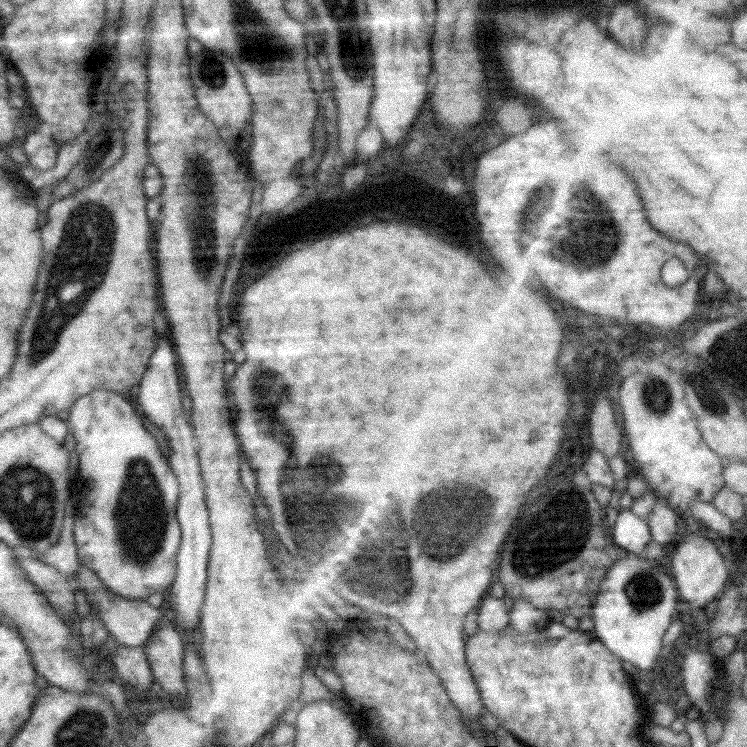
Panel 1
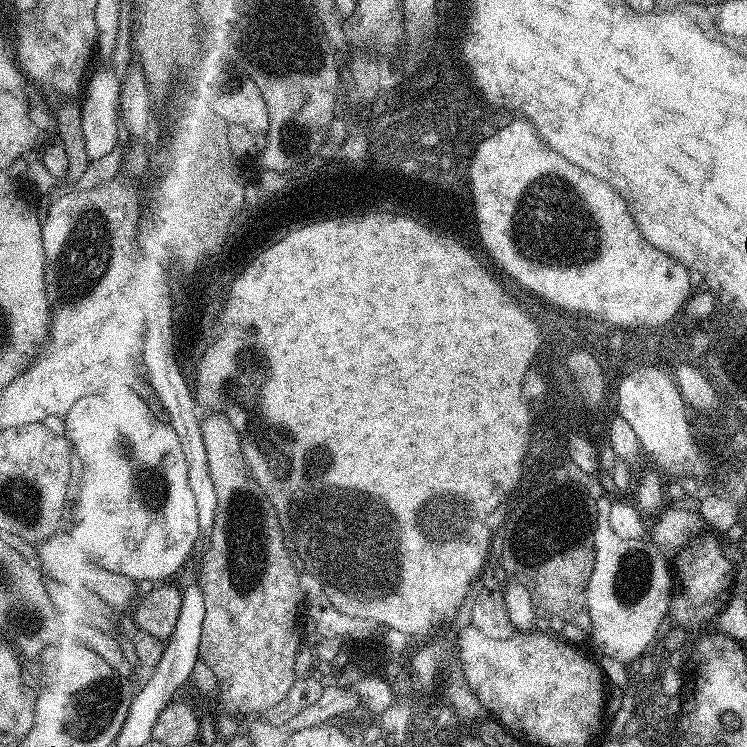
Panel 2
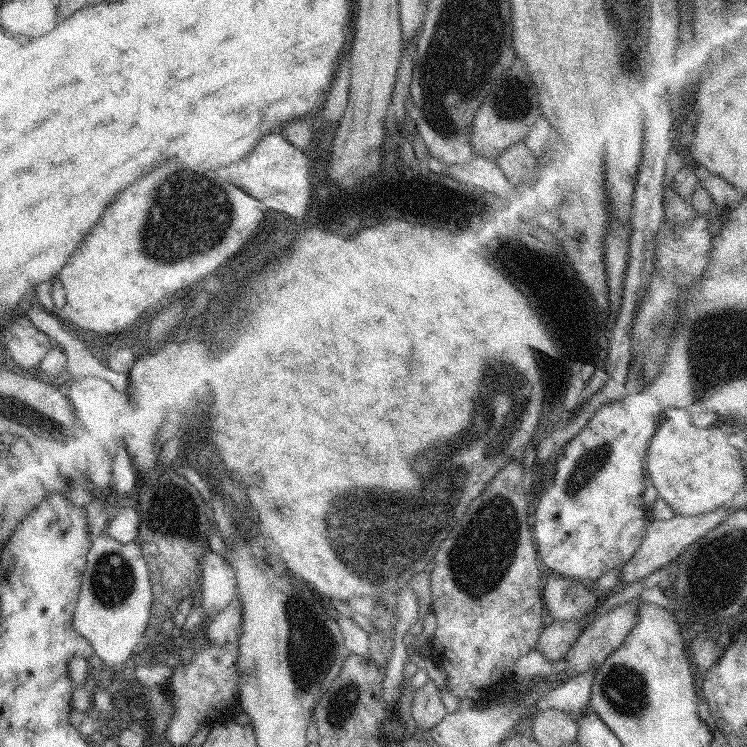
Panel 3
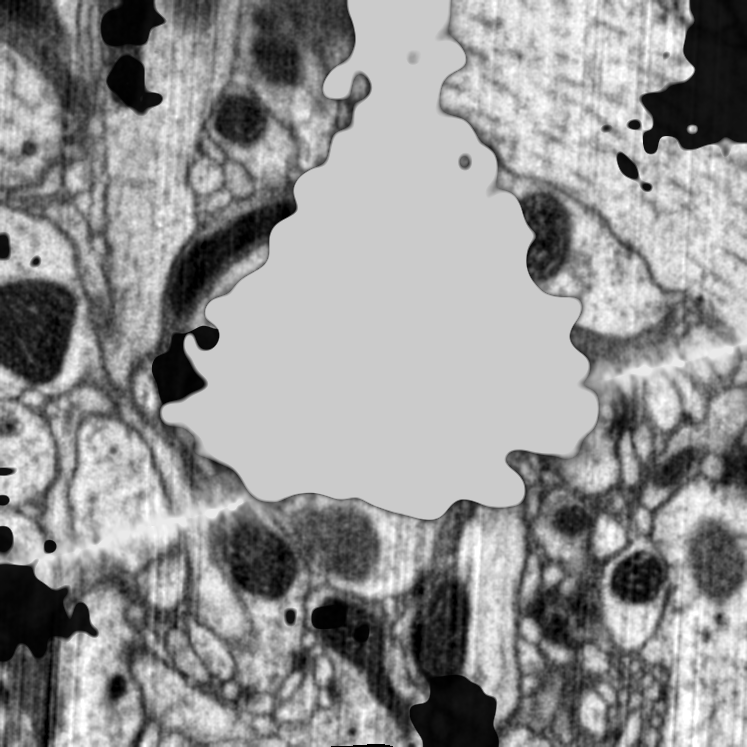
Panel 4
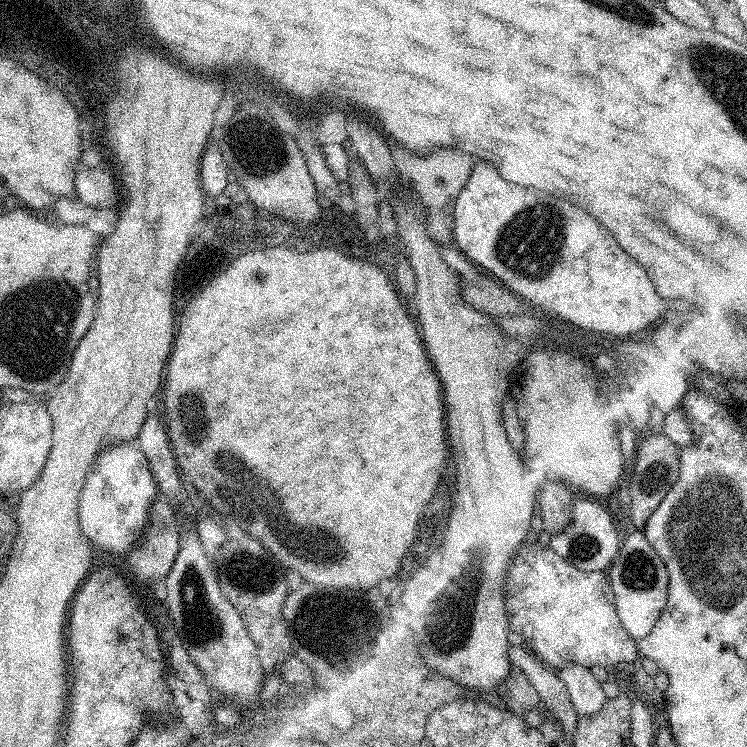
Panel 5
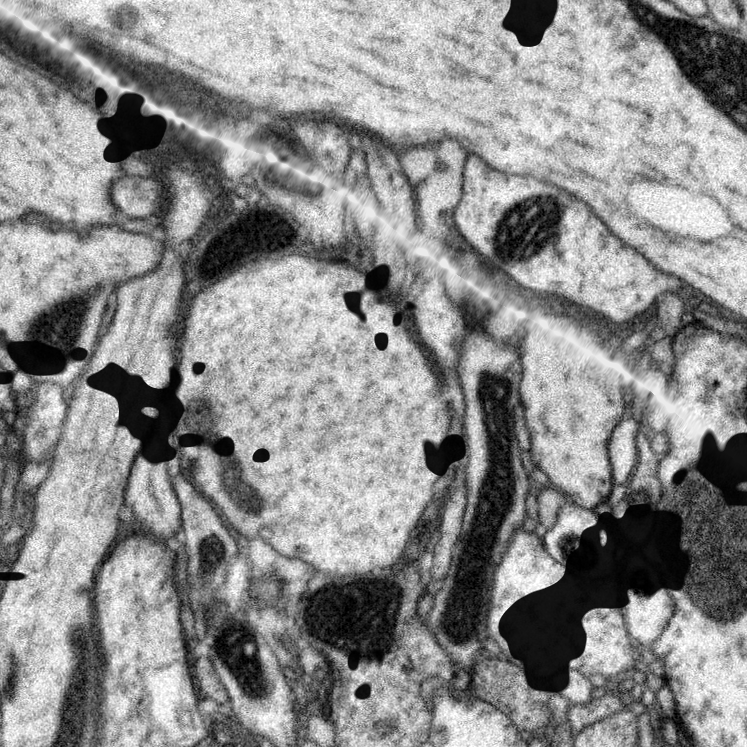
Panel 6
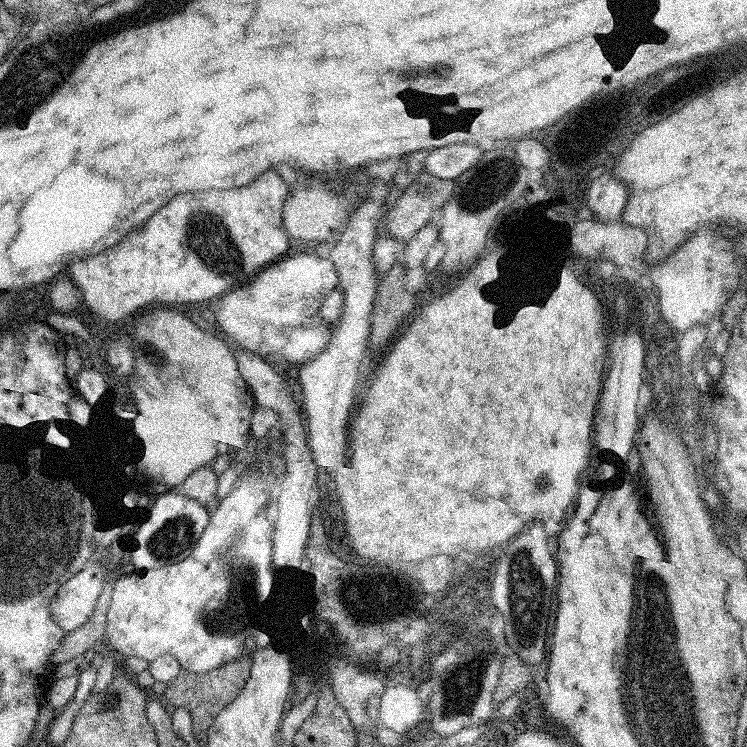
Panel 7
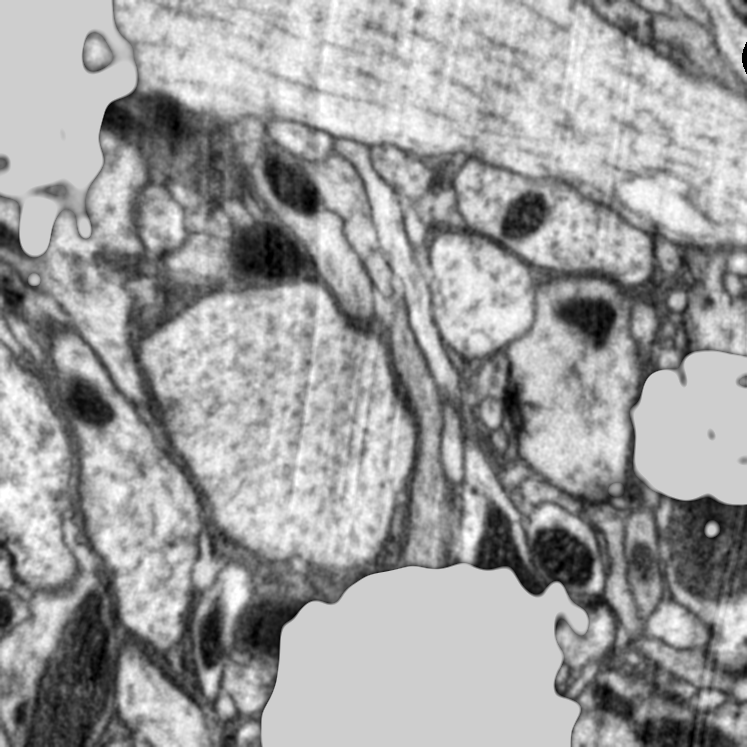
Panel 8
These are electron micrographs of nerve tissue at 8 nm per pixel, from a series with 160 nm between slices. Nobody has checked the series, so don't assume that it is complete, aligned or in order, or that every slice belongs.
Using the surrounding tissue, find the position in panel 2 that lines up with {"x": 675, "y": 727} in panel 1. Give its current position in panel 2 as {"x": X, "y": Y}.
{"x": 672, "y": 726}

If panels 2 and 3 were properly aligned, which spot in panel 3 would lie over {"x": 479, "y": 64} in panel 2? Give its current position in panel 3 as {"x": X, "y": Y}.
{"x": 299, "y": 69}

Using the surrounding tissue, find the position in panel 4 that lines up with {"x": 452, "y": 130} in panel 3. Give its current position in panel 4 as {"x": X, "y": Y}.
{"x": 292, "y": 137}

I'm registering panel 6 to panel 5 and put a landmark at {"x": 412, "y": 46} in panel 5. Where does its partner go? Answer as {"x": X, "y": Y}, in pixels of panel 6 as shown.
{"x": 412, "y": 36}

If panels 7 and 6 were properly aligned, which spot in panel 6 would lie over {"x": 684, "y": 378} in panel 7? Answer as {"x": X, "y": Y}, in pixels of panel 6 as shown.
{"x": 62, "y": 392}

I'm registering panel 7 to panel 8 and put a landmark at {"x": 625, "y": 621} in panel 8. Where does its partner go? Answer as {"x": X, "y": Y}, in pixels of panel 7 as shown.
{"x": 112, "y": 602}

